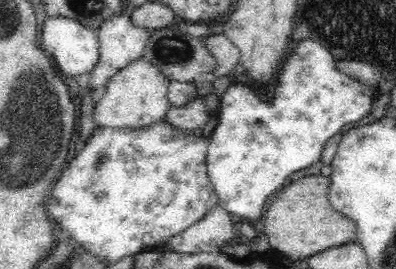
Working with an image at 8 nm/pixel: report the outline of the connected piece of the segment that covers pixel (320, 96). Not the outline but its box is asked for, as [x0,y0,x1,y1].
[205,39,377,219]

